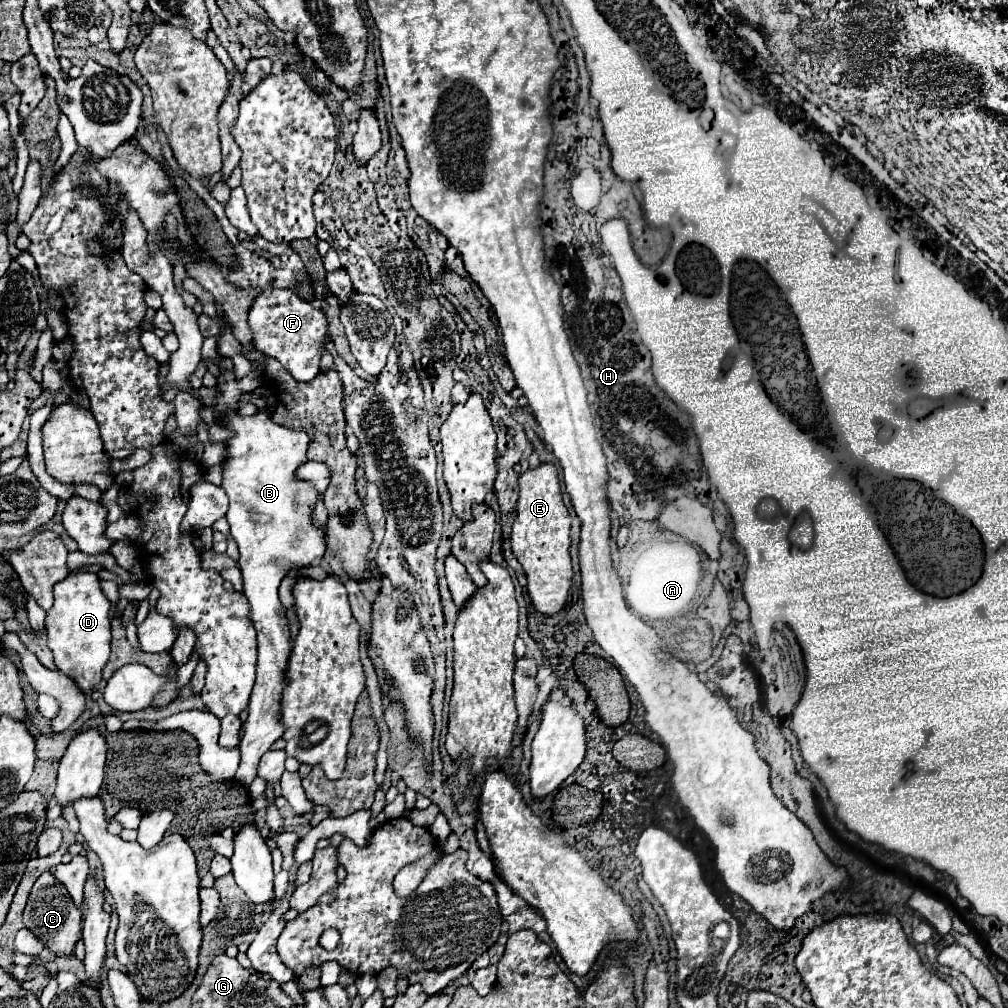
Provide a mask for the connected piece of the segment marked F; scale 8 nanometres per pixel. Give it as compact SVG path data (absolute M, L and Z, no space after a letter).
M288 288L260 294L250 308L250 330L254 334L254 346L266 356L274 356L298 382L310 382L320 372L320 348L328 332L328 322L322 310L314 308Z

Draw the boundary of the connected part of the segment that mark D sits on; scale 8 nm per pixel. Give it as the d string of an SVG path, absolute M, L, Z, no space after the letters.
M70 574L54 586L54 606L46 614L46 632L58 670L70 676L80 690L94 688L102 680L102 668L110 656L110 600L102 594L96 574Z

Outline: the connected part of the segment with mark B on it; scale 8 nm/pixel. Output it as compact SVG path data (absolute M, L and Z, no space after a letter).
M224 372L220 376L218 382L218 408L224 412L224 424L234 432L234 436L230 440L226 440L228 446L228 456L224 462L224 482L222 488L226 490L228 498L230 498L230 508L228 508L228 524L230 524L230 536L236 540L238 550L240 550L240 560L238 560L238 568L242 570L242 578L244 578L244 596L248 598L250 604L250 618L254 620L254 628L258 632L258 666L256 666L256 684L250 696L250 714L242 726L242 740L240 740L240 766L238 772L234 776L236 782L240 782L242 786L250 786L256 778L258 778L258 762L262 758L262 754L272 746L274 740L278 740L284 732L280 720L278 720L278 712L280 712L280 696L282 696L282 688L286 686L286 668L288 668L288 656L290 656L290 632L288 632L288 622L284 618L286 610L282 608L280 600L278 600L278 586L280 580L284 578L284 572L292 566L308 566L312 564L314 558L324 556L326 544L324 544L324 532L314 528L310 522L310 506L318 500L318 492L308 484L308 482L300 482L294 480L294 470L306 462L306 448L308 448L308 436L306 432L300 430L286 430L278 424L274 424L270 420L268 414L254 414L254 416L246 416L240 418L236 414L238 410L238 400L242 394L246 392L254 392L258 386L262 384L260 380L260 372L250 372L248 376L244 376L242 380L234 378L234 372Z

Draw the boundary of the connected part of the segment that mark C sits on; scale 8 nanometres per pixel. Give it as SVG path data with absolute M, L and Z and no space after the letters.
M50 872L40 874L40 878L32 886L28 904L24 908L24 926L42 944L46 944L46 948L52 954L68 956L68 954L74 952L74 946L76 946L76 942L80 938L80 920L82 920L82 912L76 908L70 894L66 892L66 888Z

